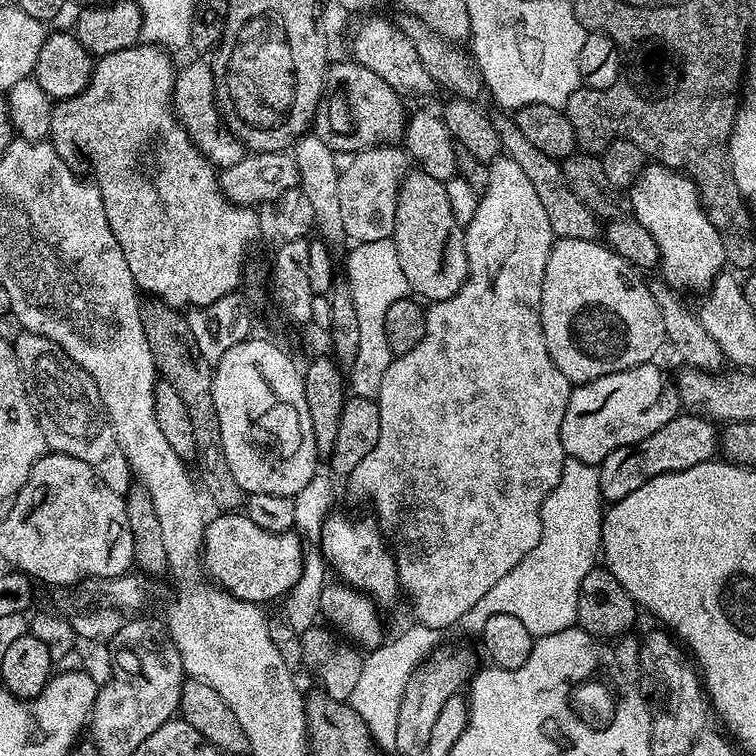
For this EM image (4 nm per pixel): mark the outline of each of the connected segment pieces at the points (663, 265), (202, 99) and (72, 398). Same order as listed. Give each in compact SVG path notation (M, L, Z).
M649 163L640 171L640 176L627 189L626 200L632 203L631 215L646 230L650 230L654 242L658 242L660 255L659 271L662 279L672 288L711 288L716 277L725 267L724 247L718 230L704 213L700 192L695 182L682 172L675 172L664 164Z
M194 58L185 68L181 67L176 74L172 91L172 108L186 134L198 146L198 150L217 169L238 166L246 154L243 142L237 138L224 122L220 114L220 105L216 102L216 83L212 73L212 65L207 59Z
M26 331L19 335L14 340L18 366L45 445L53 452L86 462L86 466L90 466L90 470L94 470L114 494L124 497L134 483L132 467L126 462L126 454L122 454L122 446L118 446L118 434L114 434L110 414L106 414L94 378L90 378L90 374L86 374L86 370L62 350L62 346L50 342L50 338Z

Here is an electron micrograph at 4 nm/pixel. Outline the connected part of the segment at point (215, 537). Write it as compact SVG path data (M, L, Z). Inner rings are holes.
M224 510L207 521L204 526L204 550L202 563L207 575L224 591L251 604L267 605L267 600L275 596L284 598L299 580L302 574L305 545L295 531L271 532L262 530L262 526L254 526L250 518L236 510Z

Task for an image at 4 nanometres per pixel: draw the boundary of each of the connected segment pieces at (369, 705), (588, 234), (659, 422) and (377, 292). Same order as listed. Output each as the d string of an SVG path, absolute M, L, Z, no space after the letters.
M412 622L401 636L396 636L393 640L392 637L385 639L379 648L371 649L363 657L362 674L355 684L350 703L358 718L366 722L377 749L395 749L394 730L398 730L398 710L402 706L402 690L406 690L406 682L410 682L416 667L441 647L440 636L442 636L441 629Z
M498 114L492 116L492 125L500 135L501 149L510 159L518 162L518 167L526 173L527 180L534 185L534 191L537 192L538 199L546 209L546 218L550 218L550 230L553 237L562 240L596 240L602 232L601 221L576 197L574 190L566 186L563 167L530 143L522 135L522 130L518 130L516 121L511 115L500 115L504 116L498 116Z
M659 363L639 364L626 370L618 370L614 374L606 374L602 378L594 378L585 384L577 384L570 394L570 402L566 402L566 414L562 414L562 446L565 457L599 465L614 450L622 446L630 446L634 442L642 442L642 438L650 438L654 430L662 430L666 422L670 422L681 411L680 395L676 389L675 379L664 377Z
M391 238L352 246L344 268L348 271L346 279L354 298L354 310L358 310L359 331L358 354L354 354L346 380L351 395L376 400L382 390L382 374L386 374L386 366L394 358L390 342L386 342L386 310L409 295L408 279L402 274L402 262L398 262L398 250Z

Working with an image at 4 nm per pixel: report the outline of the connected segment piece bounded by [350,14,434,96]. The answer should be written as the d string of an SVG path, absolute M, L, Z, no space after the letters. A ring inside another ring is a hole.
M368 14L364 21L352 32L352 52L351 59L357 64L366 66L366 70L374 70L378 78L390 82L390 86L395 92L412 96L424 96L434 88L432 79L427 70L422 66L418 58L418 50L414 42L400 28L399 23L383 20L380 16Z

